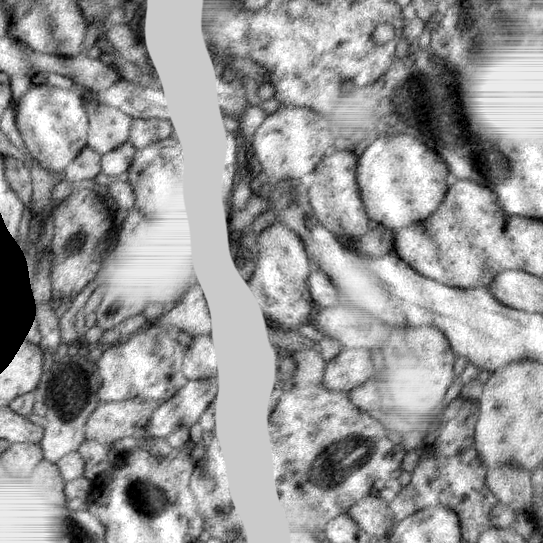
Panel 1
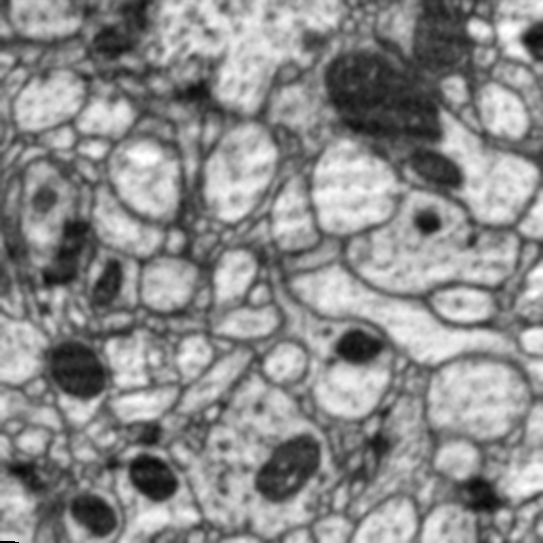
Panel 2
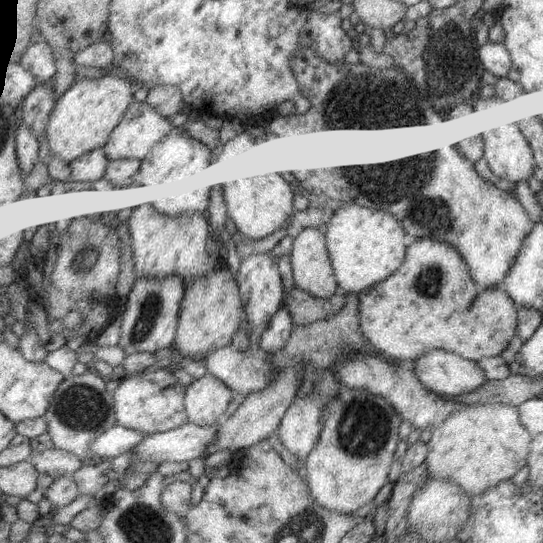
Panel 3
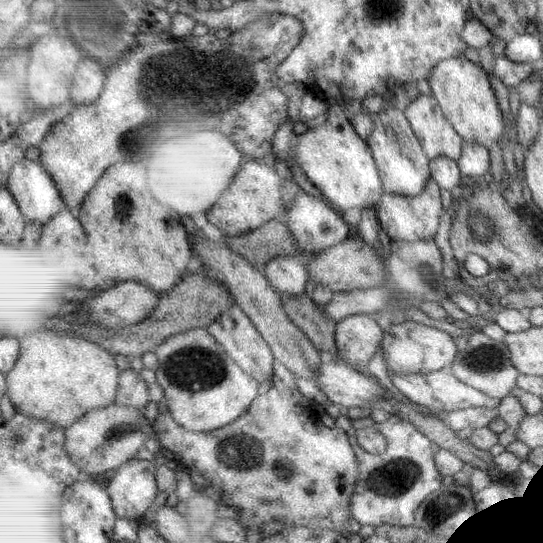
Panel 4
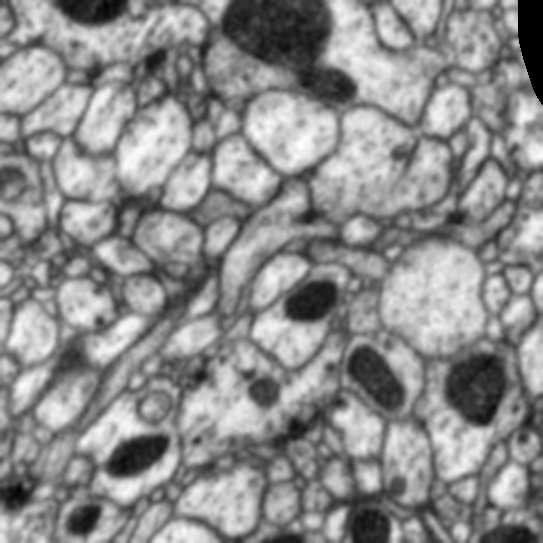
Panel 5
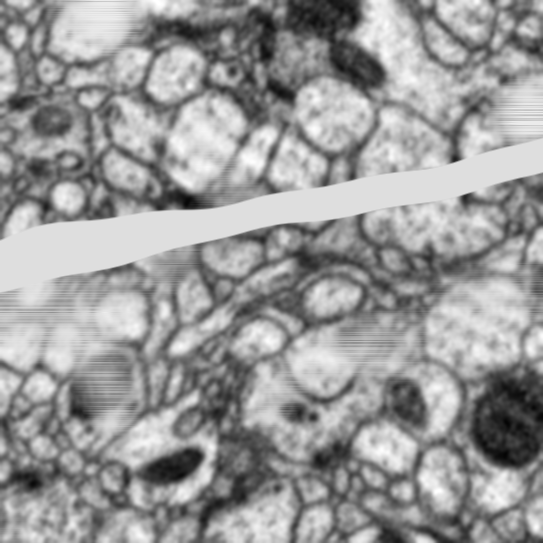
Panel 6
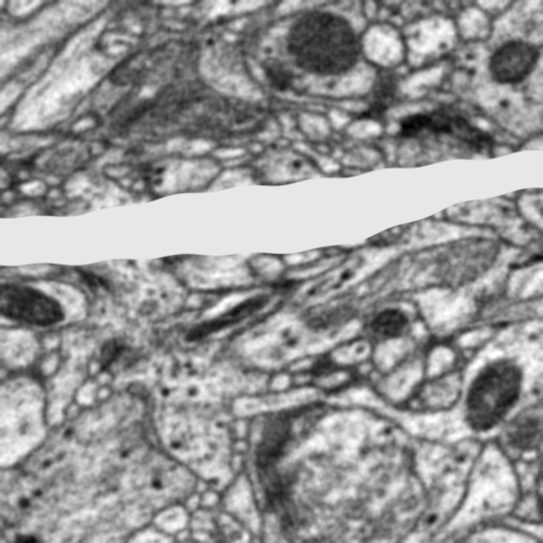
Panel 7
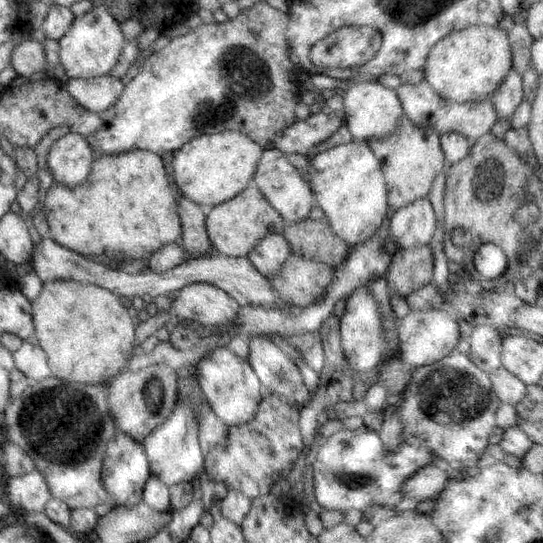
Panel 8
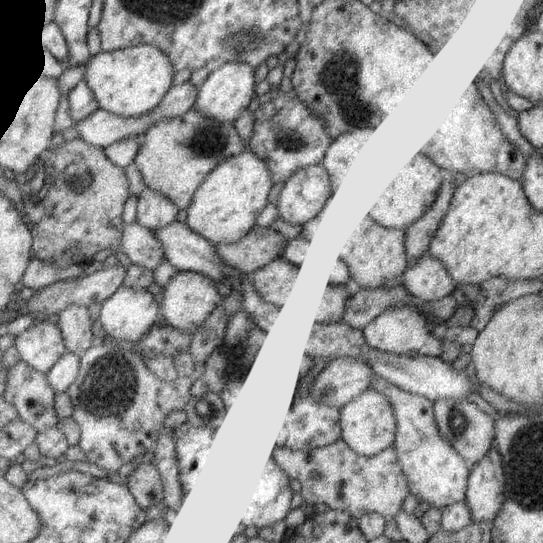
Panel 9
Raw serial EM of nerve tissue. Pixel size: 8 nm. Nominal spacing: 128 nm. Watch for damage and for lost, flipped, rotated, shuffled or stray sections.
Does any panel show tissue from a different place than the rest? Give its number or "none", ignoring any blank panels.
7

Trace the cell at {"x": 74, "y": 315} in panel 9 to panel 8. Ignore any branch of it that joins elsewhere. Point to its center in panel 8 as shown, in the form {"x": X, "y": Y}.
{"x": 483, "y": 351}

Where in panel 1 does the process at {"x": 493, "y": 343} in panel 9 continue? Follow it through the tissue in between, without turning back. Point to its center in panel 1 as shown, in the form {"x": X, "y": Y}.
{"x": 524, "y": 414}

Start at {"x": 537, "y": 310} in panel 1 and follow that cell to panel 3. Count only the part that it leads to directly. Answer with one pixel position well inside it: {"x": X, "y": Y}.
{"x": 446, "y": 373}

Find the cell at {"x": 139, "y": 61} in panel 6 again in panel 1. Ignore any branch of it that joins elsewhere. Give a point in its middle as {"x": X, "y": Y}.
{"x": 110, "y": 128}

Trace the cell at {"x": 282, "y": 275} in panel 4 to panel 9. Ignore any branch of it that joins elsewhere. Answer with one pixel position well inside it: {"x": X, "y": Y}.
{"x": 299, "y": 252}

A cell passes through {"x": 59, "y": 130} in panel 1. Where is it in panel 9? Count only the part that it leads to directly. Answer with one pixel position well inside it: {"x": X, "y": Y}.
{"x": 130, "y": 83}

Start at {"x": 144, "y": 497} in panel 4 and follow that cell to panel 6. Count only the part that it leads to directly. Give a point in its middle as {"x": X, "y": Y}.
{"x": 389, "y": 449}

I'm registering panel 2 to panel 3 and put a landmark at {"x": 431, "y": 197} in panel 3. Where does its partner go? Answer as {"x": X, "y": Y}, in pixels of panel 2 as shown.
{"x": 417, "y": 138}

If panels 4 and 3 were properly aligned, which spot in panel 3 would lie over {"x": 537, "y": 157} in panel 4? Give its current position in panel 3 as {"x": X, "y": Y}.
{"x": 17, "y": 162}

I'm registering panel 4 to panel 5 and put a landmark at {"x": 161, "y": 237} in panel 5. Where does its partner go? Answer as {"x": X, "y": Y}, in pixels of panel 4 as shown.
{"x": 341, "y": 269}

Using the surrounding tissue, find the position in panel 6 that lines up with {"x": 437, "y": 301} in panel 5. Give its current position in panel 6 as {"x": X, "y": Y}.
{"x": 486, "y": 343}

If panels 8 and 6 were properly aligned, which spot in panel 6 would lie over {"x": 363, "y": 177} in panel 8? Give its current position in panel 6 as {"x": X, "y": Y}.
{"x": 186, "y": 137}

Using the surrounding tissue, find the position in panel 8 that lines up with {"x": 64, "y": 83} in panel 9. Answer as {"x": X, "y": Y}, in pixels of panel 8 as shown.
{"x": 531, "y": 64}

